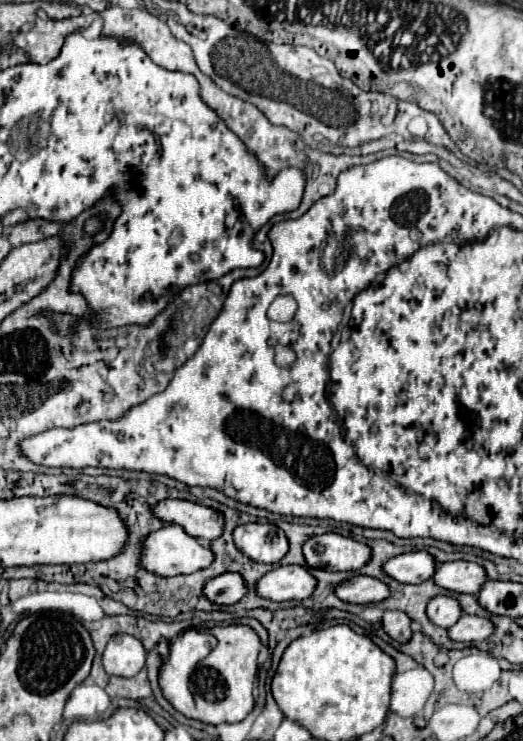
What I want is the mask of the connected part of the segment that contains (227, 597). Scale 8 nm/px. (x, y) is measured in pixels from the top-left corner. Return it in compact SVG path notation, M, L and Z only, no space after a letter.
M232 571L210 579L204 587L204 595L212 603L218 603L218 605L234 605L242 597L246 597L246 593L248 593L246 581L242 579L242 575L232 573Z

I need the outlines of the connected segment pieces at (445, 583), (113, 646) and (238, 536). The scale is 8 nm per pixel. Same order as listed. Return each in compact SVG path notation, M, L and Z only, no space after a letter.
M452 561L452 563L440 563L436 573L434 573L434 581L450 591L456 593L474 593L478 595L478 591L482 589L482 583L488 581L486 569L478 563L470 563L470 561Z
M126 633L112 635L102 655L104 669L110 675L120 675L120 677L136 675L144 667L144 661L146 661L144 645L134 635Z
M246 523L236 527L234 543L258 563L278 563L290 549L286 533L272 523Z

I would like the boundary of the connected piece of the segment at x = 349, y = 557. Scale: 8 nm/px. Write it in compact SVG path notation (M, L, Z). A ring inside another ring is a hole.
M338 533L314 535L304 543L304 557L310 567L326 571L358 571L370 561L370 547Z

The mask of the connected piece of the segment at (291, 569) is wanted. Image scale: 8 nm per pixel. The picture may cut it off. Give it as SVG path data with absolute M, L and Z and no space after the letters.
M286 565L268 571L260 583L258 593L272 601L290 601L290 599L308 599L314 593L318 579L300 565Z

